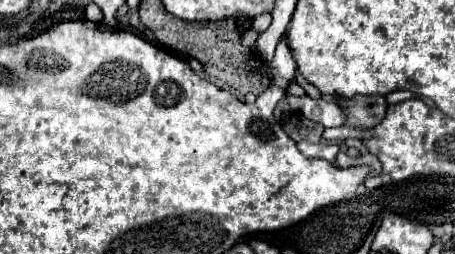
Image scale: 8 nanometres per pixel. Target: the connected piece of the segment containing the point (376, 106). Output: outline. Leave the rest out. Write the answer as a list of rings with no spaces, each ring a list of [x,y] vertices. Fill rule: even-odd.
[[[364,96],[364,98],[352,98],[348,102],[346,98],[340,100],[340,108],[344,110],[348,118],[348,126],[354,128],[374,128],[380,124],[386,116],[388,102],[384,96]]]

